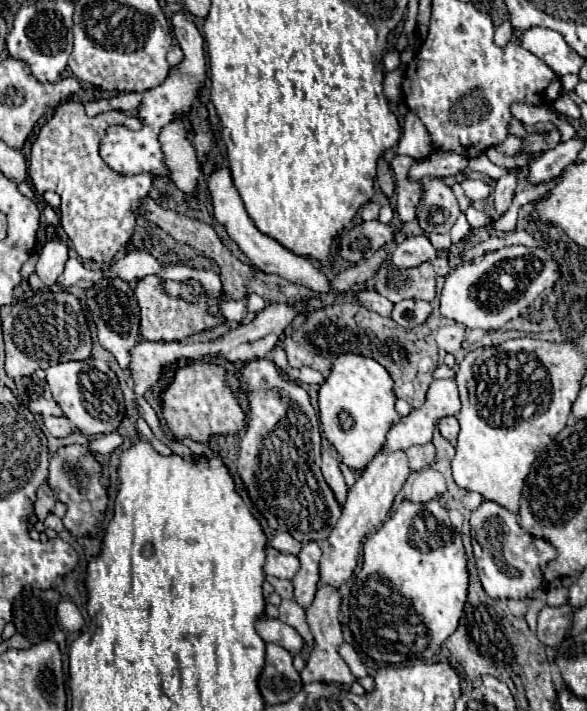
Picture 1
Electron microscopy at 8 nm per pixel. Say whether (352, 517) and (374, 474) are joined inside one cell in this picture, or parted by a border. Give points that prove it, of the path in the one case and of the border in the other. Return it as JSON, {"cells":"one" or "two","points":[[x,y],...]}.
{"cells":"one","points":[[379,485]]}

